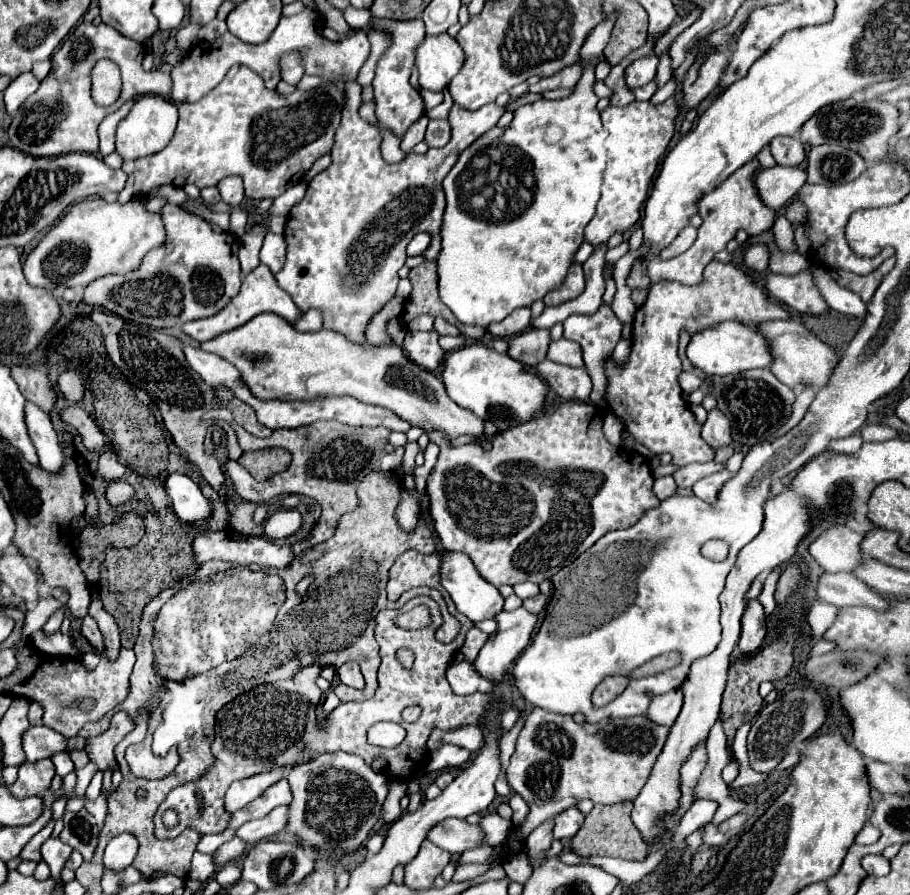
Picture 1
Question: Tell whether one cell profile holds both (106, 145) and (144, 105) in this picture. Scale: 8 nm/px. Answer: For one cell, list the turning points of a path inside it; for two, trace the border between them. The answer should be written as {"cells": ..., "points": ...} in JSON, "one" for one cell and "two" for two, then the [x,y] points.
{"cells":"two","points":[[116,151],[117,126],[131,111],[135,98]]}

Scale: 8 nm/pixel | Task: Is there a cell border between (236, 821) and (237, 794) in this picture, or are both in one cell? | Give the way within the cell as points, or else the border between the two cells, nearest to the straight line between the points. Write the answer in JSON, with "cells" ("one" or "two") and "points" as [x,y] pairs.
{"cells":"two","points":[[231,813],[244,808],[249,802],[256,800],[269,786],[276,784],[279,780],[286,777]]}

